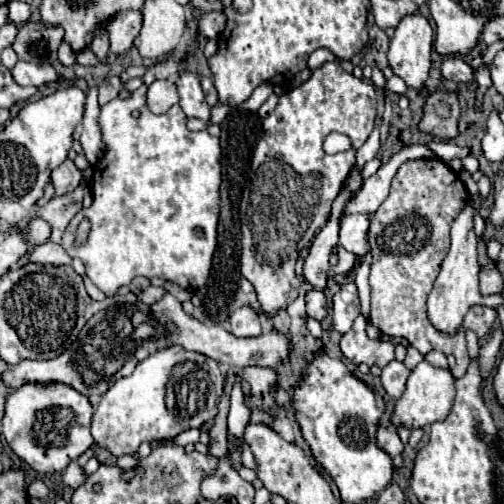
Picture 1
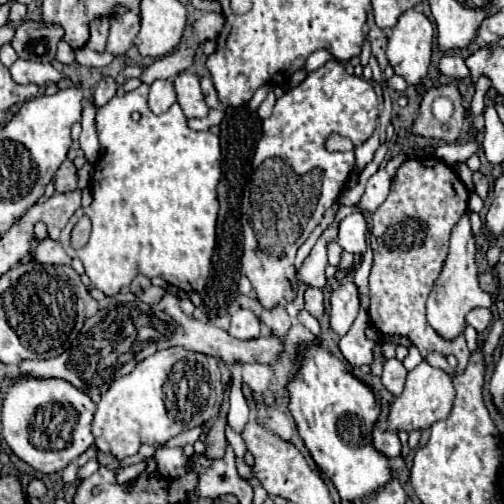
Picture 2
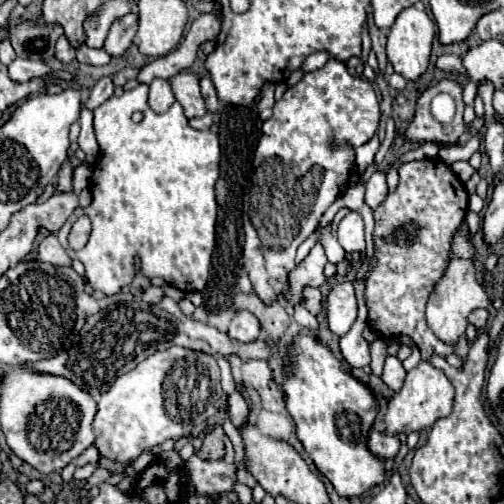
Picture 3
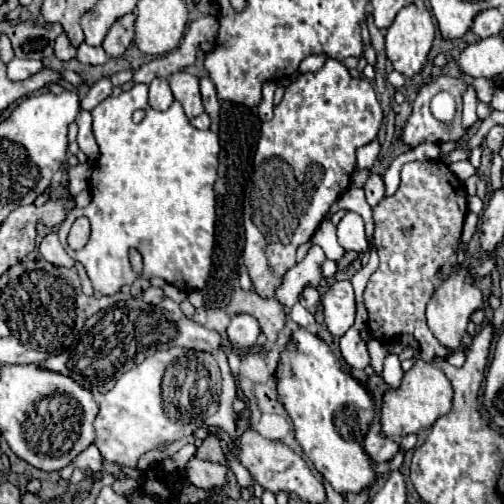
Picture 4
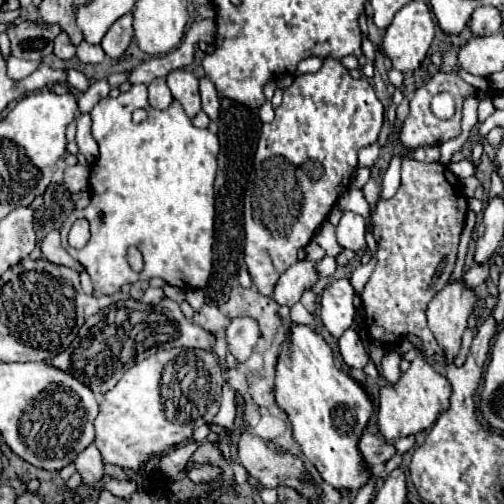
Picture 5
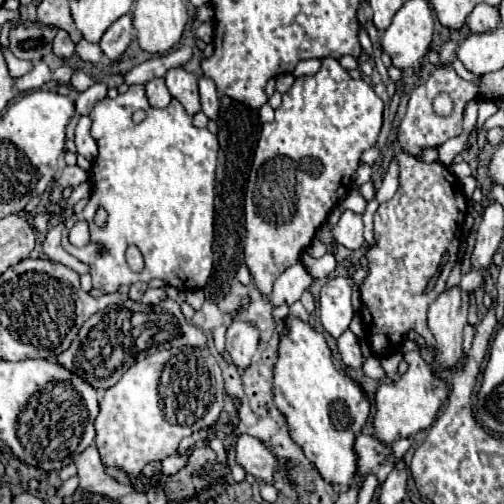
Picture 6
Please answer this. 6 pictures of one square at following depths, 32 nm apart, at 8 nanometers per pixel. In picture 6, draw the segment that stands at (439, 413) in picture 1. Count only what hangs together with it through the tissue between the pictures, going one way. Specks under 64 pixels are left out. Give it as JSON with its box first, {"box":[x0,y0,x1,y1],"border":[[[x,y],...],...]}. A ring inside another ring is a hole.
{"box":[374,352,450,444],"border":[[[408,352],[404,354],[404,360],[410,364],[406,374],[398,378],[398,382],[382,384],[376,392],[376,416],[374,416],[374,428],[376,436],[384,444],[392,444],[398,438],[408,438],[420,430],[426,430],[436,420],[438,410],[448,402],[450,388],[446,380],[442,380],[430,364],[426,364],[420,356],[420,352]]]}

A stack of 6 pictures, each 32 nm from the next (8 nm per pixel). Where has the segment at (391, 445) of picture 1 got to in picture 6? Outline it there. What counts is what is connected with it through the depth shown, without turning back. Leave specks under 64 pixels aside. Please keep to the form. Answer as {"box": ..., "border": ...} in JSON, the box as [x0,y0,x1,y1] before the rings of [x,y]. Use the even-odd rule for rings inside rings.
{"box":[356,434,392,476],"border":[[[362,434],[356,438],[356,454],[358,454],[358,474],[366,476],[370,470],[392,456],[392,448],[384,442],[376,440],[376,436]]]}

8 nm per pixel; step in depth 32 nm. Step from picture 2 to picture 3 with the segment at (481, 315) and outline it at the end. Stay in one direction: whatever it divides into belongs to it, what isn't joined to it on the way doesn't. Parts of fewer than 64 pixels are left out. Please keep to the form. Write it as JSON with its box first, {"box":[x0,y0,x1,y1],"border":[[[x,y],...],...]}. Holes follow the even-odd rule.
{"box":[468,308,490,330],"border":[[[478,308],[478,310],[472,310],[468,316],[468,321],[470,324],[474,324],[478,330],[484,330],[486,324],[488,324],[488,318],[490,318],[488,310],[486,308]]]}

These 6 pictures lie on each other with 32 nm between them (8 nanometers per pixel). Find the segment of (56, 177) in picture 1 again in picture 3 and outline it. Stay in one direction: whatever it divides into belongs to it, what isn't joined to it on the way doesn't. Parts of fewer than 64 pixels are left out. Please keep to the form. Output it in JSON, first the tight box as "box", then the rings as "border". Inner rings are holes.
{"box":[56,160,74,192],"border":[[[66,160],[62,164],[62,168],[58,170],[58,184],[56,184],[58,192],[70,192],[72,190],[72,172],[74,172],[74,166],[70,164],[70,160]]]}

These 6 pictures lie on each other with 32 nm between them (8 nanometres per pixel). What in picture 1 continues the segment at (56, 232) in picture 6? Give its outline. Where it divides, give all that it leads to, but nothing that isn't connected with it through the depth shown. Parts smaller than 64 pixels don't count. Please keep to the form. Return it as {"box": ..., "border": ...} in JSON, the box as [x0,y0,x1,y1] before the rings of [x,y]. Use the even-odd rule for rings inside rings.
{"box":[28,242,72,266],"border":[[[46,242],[46,244],[42,244],[42,246],[36,246],[36,248],[30,252],[28,262],[40,262],[40,264],[60,266],[60,264],[72,264],[72,258],[68,256],[68,252],[66,252],[60,244]]]}

